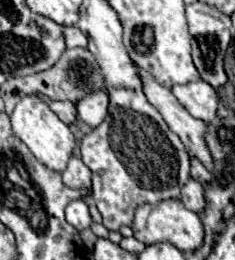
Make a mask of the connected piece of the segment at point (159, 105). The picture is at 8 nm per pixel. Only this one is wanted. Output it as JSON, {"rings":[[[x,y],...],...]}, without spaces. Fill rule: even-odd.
{"rings":[[[140,70],[140,76],[142,76],[142,82],[144,82],[144,94],[146,94],[148,102],[162,114],[162,118],[168,124],[168,128],[174,134],[180,136],[180,140],[184,142],[188,154],[192,158],[198,158],[206,166],[206,170],[212,172],[214,160],[212,160],[212,154],[210,154],[210,150],[206,146],[206,140],[204,140],[208,124],[198,120],[198,118],[194,118],[176,100],[176,96],[170,90],[160,86],[160,84],[156,84],[156,80],[152,80],[152,76],[148,72]]]}

